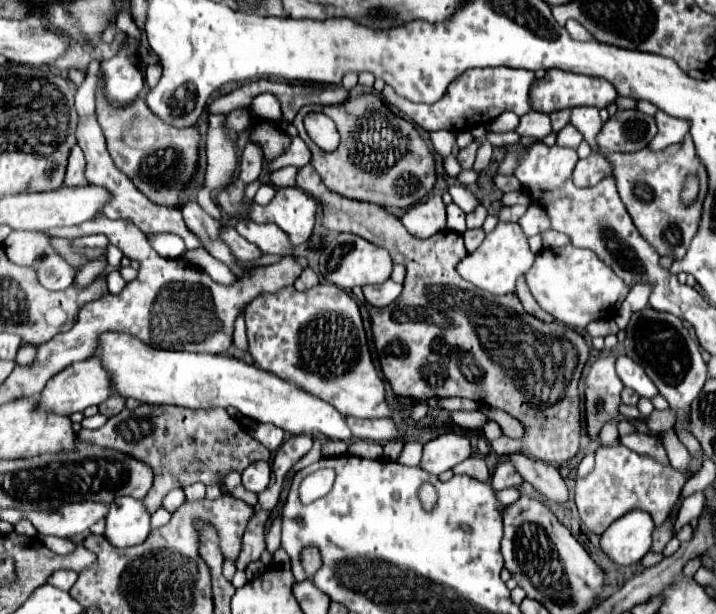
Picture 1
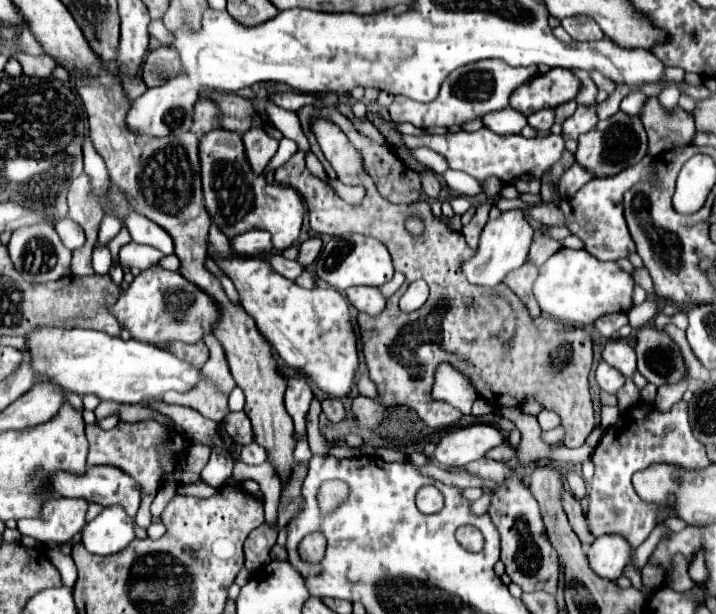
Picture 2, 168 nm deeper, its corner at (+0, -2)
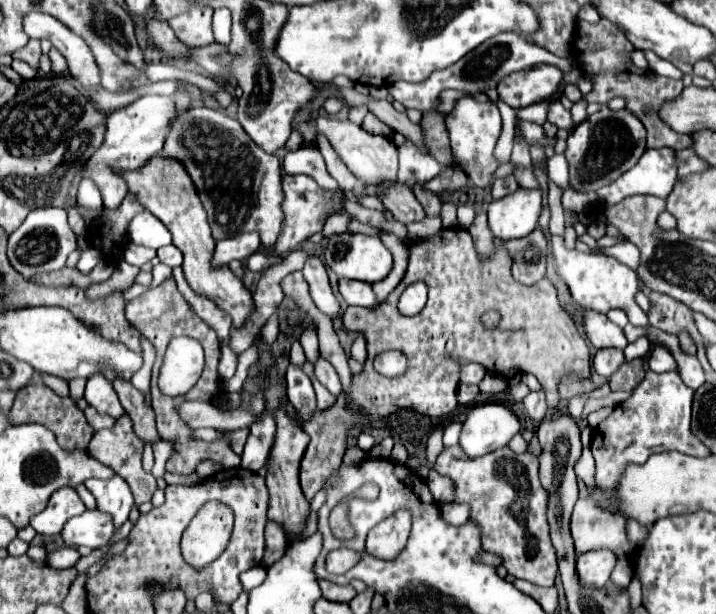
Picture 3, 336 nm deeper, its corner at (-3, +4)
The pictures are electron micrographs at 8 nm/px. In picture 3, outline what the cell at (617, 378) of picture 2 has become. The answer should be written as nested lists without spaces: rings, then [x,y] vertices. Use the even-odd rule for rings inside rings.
[[[600,349],[596,355],[594,355],[594,371],[598,375],[604,375],[604,377],[612,377],[620,365],[624,363],[624,353],[620,349]]]

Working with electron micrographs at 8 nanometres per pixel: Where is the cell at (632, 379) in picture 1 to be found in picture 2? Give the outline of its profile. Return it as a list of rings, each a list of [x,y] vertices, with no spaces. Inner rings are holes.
[[[609,339],[603,345],[603,353],[601,353],[603,361],[613,365],[615,369],[619,369],[625,377],[631,377],[633,371],[637,369],[635,365],[635,351],[629,343],[621,341],[621,339]]]

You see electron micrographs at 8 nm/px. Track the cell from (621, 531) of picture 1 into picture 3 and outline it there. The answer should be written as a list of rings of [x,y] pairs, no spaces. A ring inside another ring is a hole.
[[[594,549],[578,557],[578,577],[592,585],[604,587],[616,567],[616,555],[610,549]]]

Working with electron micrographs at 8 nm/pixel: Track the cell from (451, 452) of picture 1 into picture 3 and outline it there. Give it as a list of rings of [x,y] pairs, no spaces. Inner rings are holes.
[[[498,403],[476,405],[462,425],[460,447],[468,457],[482,457],[484,453],[506,447],[518,431],[520,419],[508,407]]]

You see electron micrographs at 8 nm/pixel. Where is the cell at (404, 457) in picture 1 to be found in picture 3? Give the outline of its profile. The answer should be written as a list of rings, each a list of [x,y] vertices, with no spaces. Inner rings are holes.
[[[450,423],[444,427],[444,447],[452,447],[458,443],[460,427],[462,427],[462,423]]]

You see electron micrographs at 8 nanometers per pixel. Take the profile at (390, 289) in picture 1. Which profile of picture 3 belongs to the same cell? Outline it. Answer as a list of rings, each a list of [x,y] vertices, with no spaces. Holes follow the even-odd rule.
[[[340,279],[340,293],[346,299],[348,305],[360,305],[360,307],[374,307],[378,303],[376,293],[372,291],[372,285],[366,281],[348,281]]]

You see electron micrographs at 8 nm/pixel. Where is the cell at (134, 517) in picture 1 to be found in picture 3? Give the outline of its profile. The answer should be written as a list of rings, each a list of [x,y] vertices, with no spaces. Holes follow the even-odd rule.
[[[94,509],[94,511],[84,511],[78,517],[72,517],[68,525],[64,525],[62,537],[68,547],[86,545],[90,549],[96,549],[106,545],[114,535],[114,531],[116,529],[112,523],[112,515]]]

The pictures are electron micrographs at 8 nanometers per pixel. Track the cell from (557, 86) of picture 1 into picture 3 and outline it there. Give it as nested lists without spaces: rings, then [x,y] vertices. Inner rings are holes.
[[[536,65],[512,73],[502,81],[502,101],[512,109],[522,109],[554,97],[562,85],[564,73],[552,65]]]

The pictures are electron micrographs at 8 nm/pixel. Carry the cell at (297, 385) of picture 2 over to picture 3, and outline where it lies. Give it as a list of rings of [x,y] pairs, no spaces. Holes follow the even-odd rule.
[[[296,340],[292,343],[292,351],[290,351],[290,365],[302,369],[304,363],[306,363],[306,355],[304,355],[304,351],[302,351],[300,341]]]

